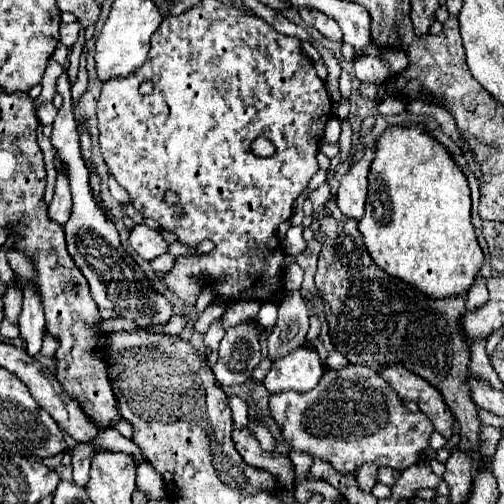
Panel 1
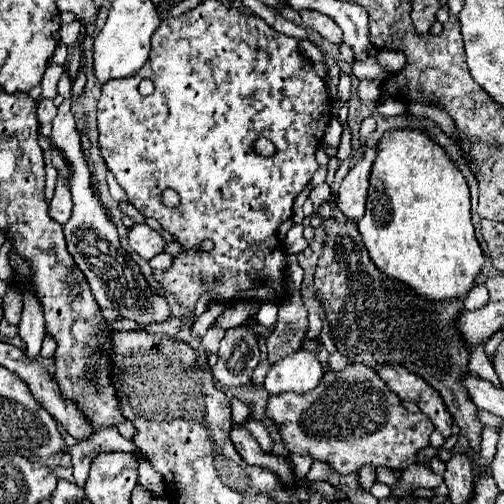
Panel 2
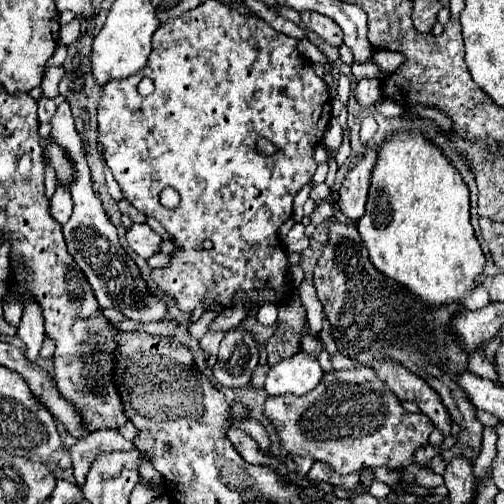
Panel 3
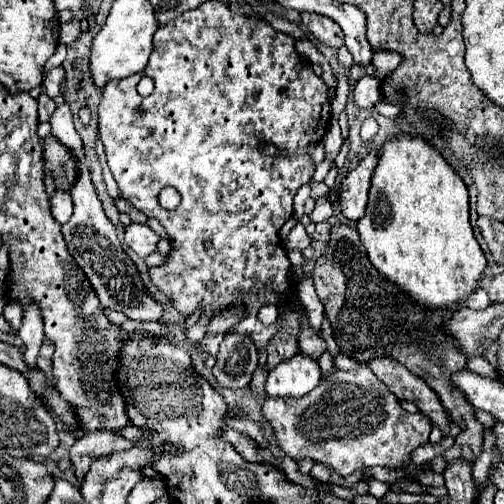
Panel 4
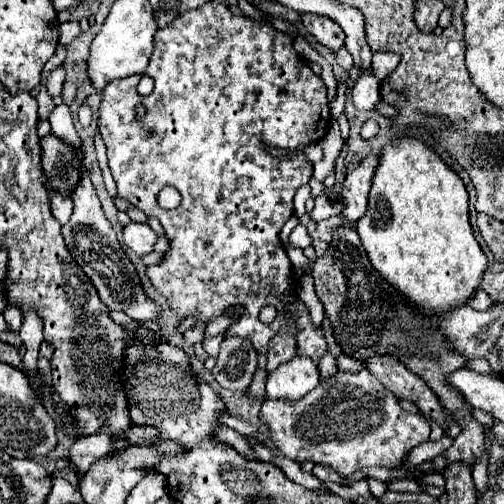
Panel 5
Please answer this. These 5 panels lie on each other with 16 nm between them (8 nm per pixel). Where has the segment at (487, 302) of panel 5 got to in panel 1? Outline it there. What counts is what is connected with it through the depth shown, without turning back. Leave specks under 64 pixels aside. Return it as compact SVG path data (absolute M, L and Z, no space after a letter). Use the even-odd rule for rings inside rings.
M476 274L474 284L470 286L468 294L466 294L466 304L468 308L480 308L488 302L488 288L486 288L486 278Z

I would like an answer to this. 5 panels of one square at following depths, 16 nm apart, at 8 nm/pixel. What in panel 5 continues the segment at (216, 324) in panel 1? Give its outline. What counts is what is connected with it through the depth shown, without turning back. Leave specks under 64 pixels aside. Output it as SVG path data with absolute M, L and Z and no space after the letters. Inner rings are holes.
M206 336L204 340L202 340L202 348L210 354L210 356L218 356L218 346L220 346L220 342L224 340L224 336Z

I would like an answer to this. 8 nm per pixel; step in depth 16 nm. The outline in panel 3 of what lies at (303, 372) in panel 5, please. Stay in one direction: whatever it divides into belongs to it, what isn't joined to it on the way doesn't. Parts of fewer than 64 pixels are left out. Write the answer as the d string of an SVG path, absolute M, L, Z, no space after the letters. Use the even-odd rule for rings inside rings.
M300 350L270 368L264 388L270 396L282 394L302 396L314 390L322 380L322 376L324 372L318 364L318 358Z

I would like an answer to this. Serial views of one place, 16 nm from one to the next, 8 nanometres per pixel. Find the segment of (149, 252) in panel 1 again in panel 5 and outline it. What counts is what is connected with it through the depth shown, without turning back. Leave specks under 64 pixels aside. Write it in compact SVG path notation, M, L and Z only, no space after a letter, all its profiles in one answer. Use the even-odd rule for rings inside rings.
M128 224L124 226L124 242L138 254L146 256L154 250L154 244L158 240L158 234L148 224Z

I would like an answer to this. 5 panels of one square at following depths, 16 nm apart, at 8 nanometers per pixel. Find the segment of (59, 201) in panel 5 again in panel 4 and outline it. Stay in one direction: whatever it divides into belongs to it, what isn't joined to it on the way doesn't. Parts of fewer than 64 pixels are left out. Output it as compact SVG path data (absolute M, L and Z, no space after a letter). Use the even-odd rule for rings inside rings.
M56 190L54 196L50 198L50 212L52 212L52 216L60 224L64 224L72 216L72 198L70 198L70 192Z

